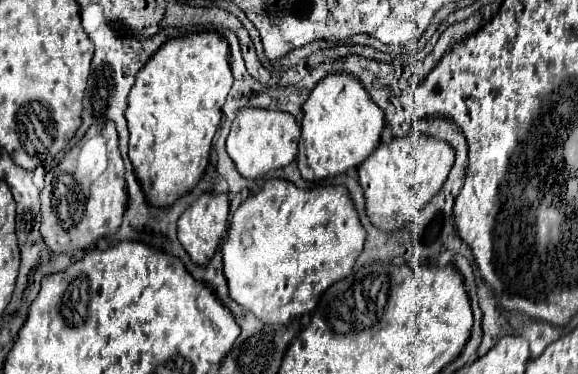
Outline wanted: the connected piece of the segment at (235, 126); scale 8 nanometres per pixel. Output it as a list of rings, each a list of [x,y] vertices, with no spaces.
[[[244,108],[240,114],[236,114],[232,122],[226,140],[226,150],[244,178],[256,178],[266,174],[268,170],[288,166],[298,154],[298,142],[300,142],[300,124],[292,114],[264,108]]]

